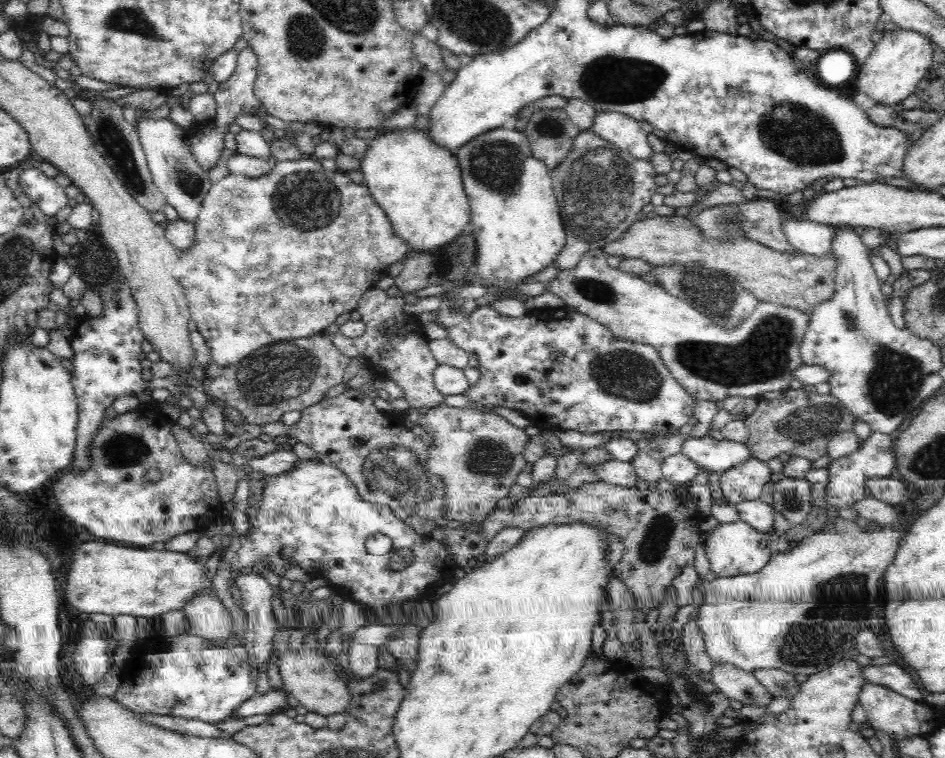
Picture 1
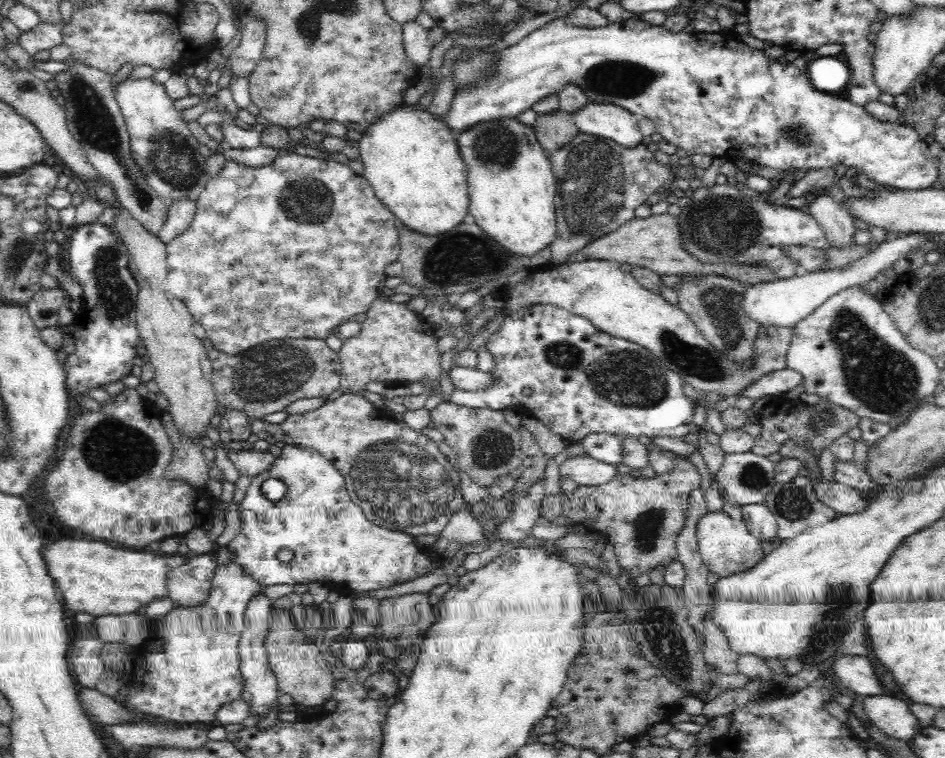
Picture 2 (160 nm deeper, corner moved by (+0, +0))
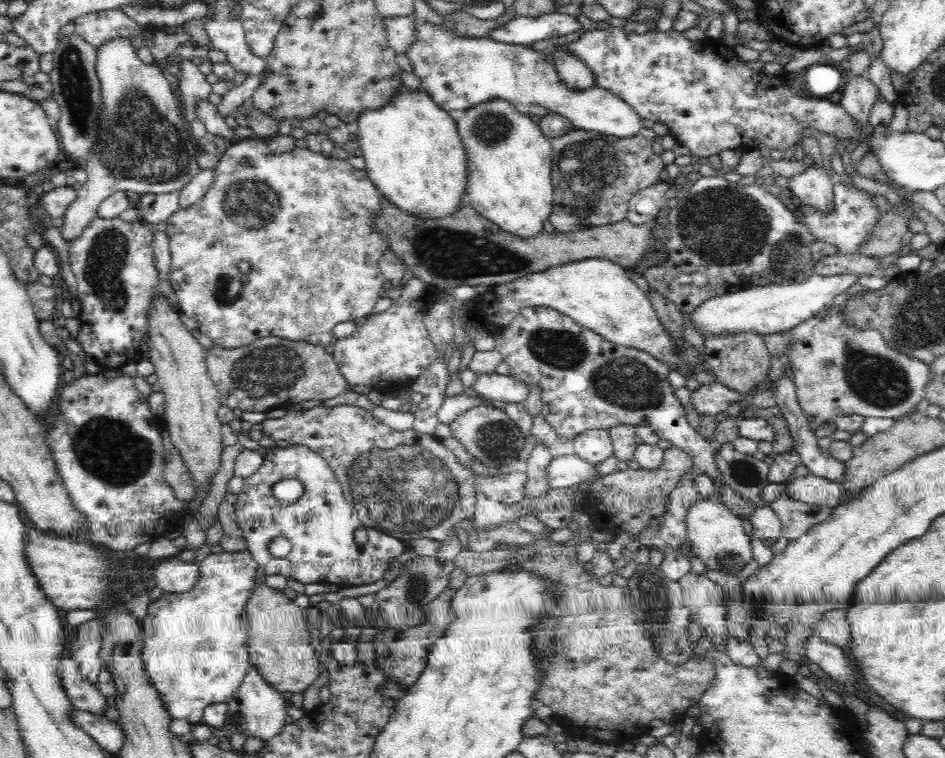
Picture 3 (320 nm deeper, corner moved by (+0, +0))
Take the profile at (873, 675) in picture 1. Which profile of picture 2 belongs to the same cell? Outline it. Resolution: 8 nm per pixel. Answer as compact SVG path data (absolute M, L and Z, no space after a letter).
M839 653L828 659L831 661L830 668L833 670L837 682L846 688L866 697L883 694L872 662L867 657Z

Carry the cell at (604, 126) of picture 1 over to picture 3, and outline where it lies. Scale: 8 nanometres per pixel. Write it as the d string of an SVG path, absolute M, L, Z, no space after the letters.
M415 14L410 17L416 34L404 54L412 72L421 81L421 88L446 112L462 112L475 104L500 98L518 104L538 105L565 116L575 128L617 138L636 136L643 127L641 116L613 92L595 84L584 90L568 88L553 64L535 48L498 42L489 36L464 37L448 30L445 23L432 24Z

